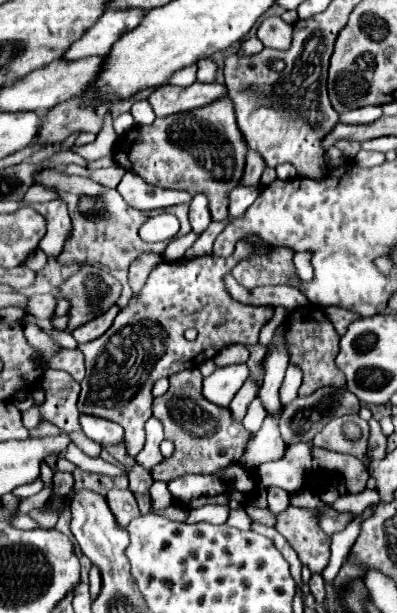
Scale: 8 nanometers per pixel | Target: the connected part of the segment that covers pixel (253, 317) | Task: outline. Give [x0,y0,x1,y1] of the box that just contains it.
[78,240,272,458]

